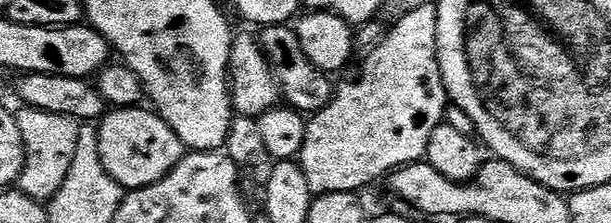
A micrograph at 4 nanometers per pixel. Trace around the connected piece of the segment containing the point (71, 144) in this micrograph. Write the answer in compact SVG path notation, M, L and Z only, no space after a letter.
M23 106L21 110L17 112L17 116L26 156L24 169L16 187L29 199L46 205L56 197L56 193L60 193L60 185L64 185L68 178L68 169L72 169L72 157L76 157L80 123L77 119L71 119L69 115L48 113L35 107Z

